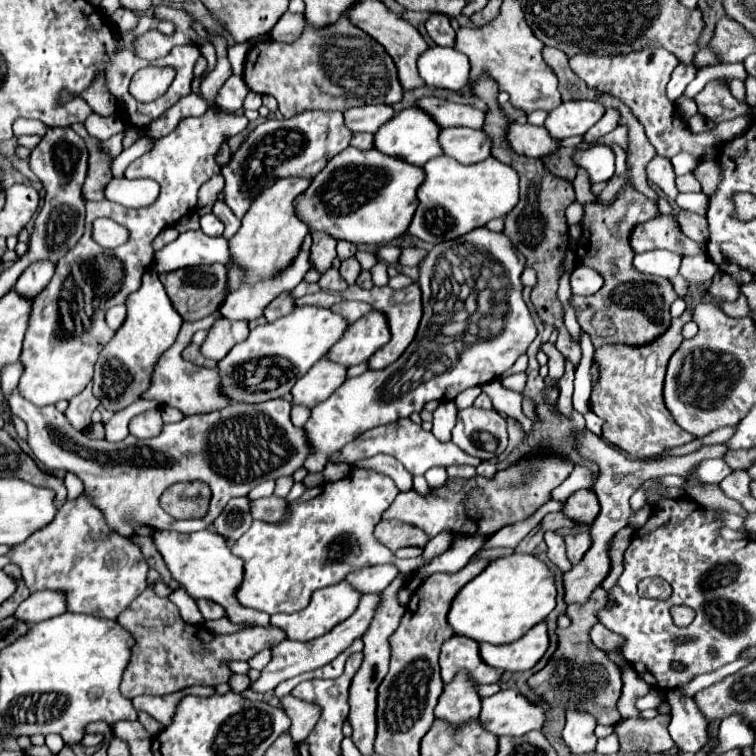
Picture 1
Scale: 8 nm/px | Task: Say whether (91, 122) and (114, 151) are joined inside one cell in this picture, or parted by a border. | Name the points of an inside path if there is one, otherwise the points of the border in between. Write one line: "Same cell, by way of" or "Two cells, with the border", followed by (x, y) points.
Two cells, with the border (102, 142), (108, 140), (117, 133), (120, 133), (124, 129), (125, 123)

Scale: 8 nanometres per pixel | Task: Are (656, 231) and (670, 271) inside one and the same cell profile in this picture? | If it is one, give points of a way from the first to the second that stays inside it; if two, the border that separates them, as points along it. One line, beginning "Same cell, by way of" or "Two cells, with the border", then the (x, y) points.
Two cells, with the border (634, 254), (643, 254), (647, 251), (652, 251), (655, 249), (664, 249), (667, 251), (674, 251), (675, 253), (678, 253), (682, 256)

